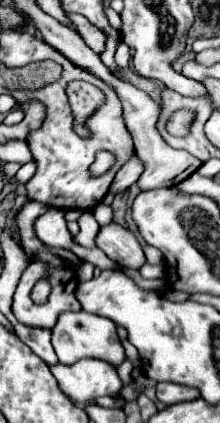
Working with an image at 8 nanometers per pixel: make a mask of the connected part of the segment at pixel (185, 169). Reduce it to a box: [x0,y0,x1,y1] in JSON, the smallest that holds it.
[113,79,201,191]

